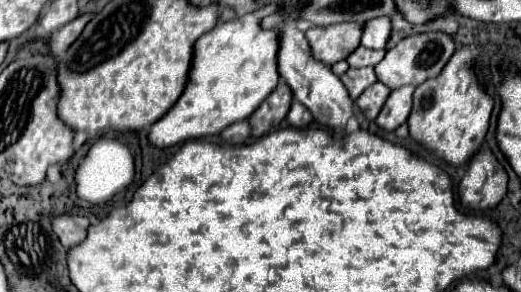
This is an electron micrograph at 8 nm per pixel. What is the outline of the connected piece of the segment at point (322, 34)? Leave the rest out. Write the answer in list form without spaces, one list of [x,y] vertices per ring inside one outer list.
[[[336,23],[328,27],[312,27],[306,31],[306,37],[312,45],[314,57],[328,65],[334,65],[346,59],[356,45],[360,45],[360,35],[364,23]]]

